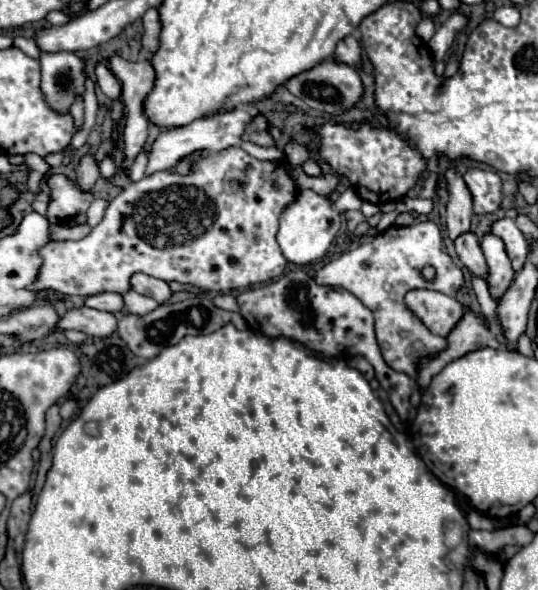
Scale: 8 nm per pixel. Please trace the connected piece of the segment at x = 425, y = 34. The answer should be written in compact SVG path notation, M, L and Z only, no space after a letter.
M425 16L419 24L417 24L417 34L425 40L425 42L429 42L431 40L431 36L433 36L433 32L435 32L435 26L433 26L433 20L429 18L429 16Z

